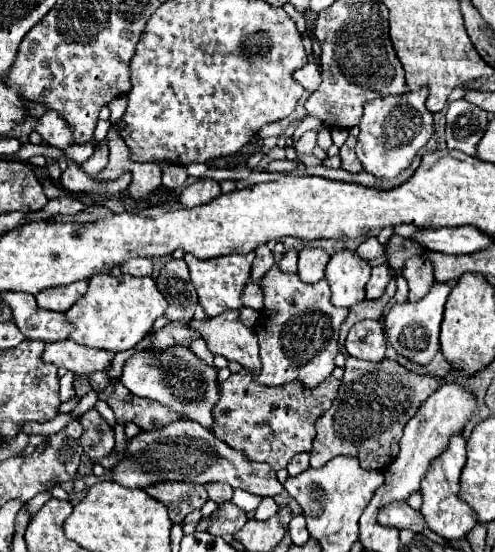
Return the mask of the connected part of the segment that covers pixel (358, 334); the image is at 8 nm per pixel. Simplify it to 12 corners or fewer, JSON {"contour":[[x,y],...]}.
{"contour":[[362,320],[346,338],[352,358],[380,362],[386,334],[378,320]]}

